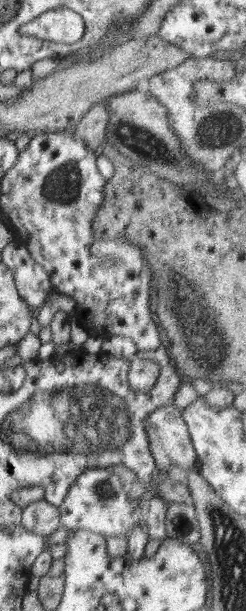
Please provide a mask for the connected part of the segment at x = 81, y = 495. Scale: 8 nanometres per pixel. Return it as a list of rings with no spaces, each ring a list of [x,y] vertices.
[[[88,469],[71,484],[58,506],[61,525],[69,529],[88,529],[100,533],[106,540],[118,535],[127,538],[132,527],[144,525],[150,539],[166,539],[166,511],[170,502],[159,495],[131,500],[120,477],[112,474],[110,469]]]

